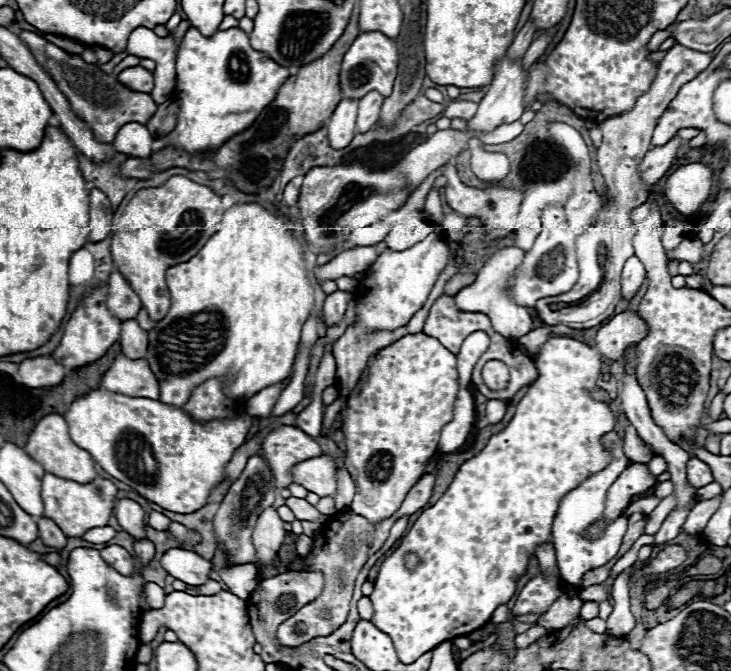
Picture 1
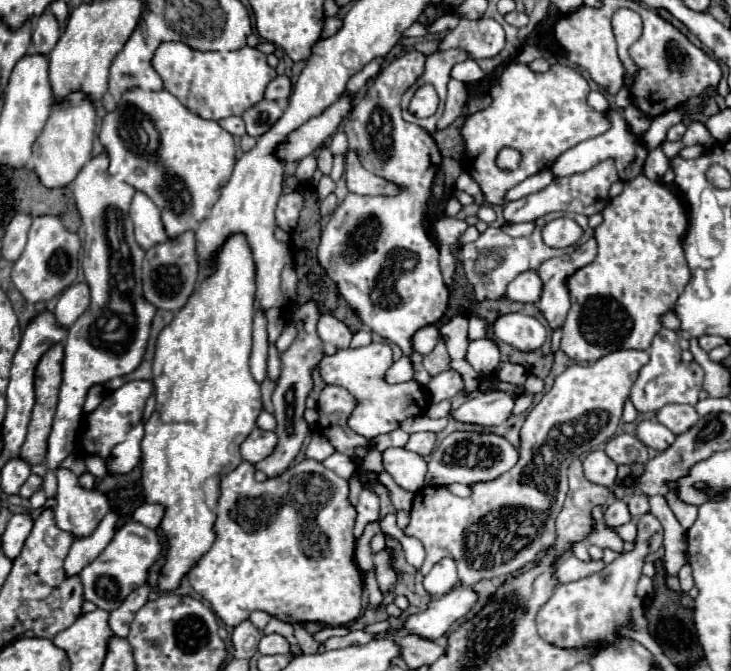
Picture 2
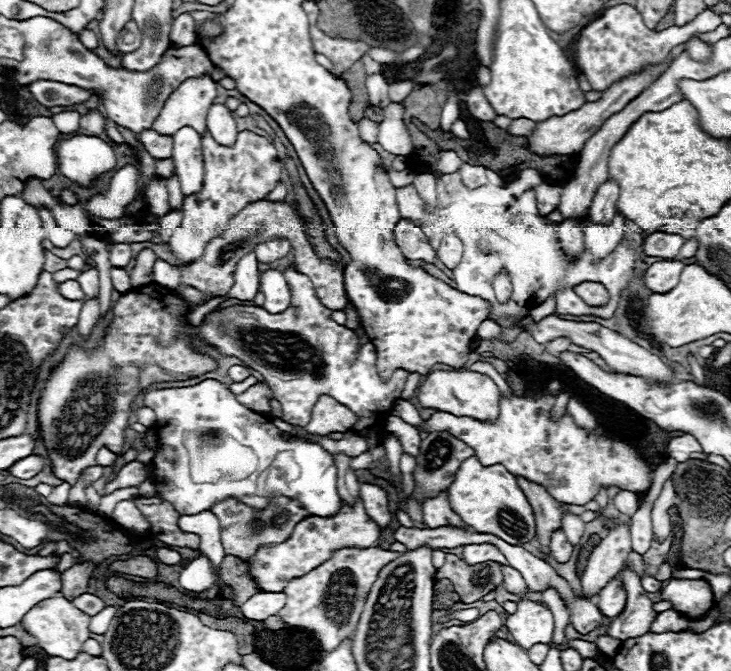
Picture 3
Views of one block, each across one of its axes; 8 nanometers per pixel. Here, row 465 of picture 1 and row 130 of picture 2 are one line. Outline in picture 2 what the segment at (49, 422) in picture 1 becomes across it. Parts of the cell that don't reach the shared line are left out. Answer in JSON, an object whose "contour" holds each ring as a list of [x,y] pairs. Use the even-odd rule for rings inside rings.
{"contour":[[[70,92],[62,100],[54,100],[46,126],[42,128],[38,140],[34,142],[34,152],[30,166],[36,170],[38,178],[48,188],[68,186],[80,172],[80,168],[90,160],[92,142],[96,128],[96,110],[92,100],[84,92]]]}

